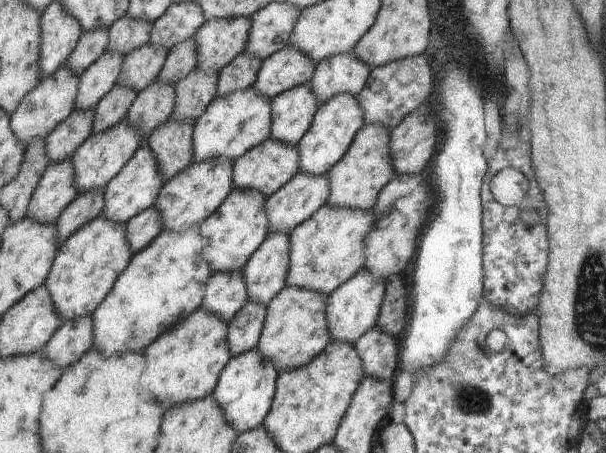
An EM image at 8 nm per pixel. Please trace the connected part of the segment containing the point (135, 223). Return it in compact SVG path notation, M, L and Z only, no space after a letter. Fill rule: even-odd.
M154 205L138 213L125 224L127 237L134 253L141 252L164 231L164 219Z

